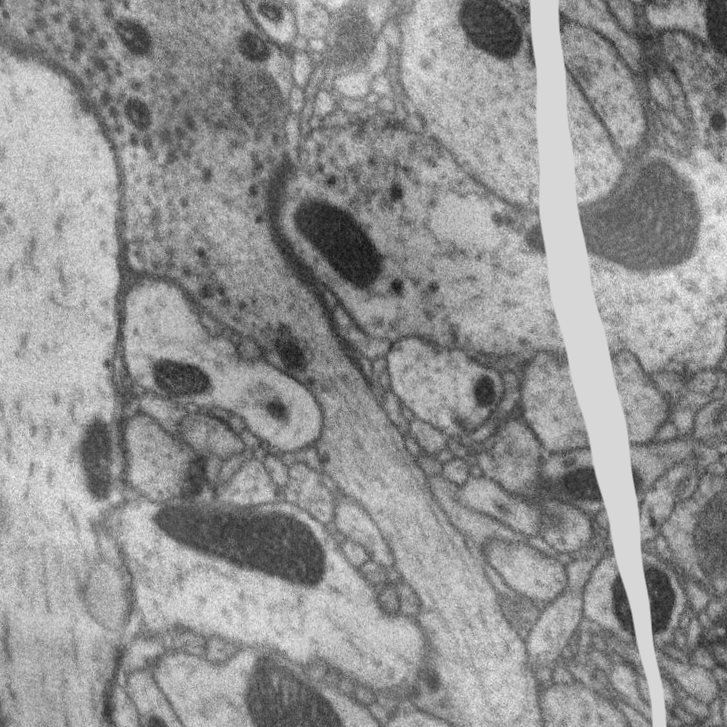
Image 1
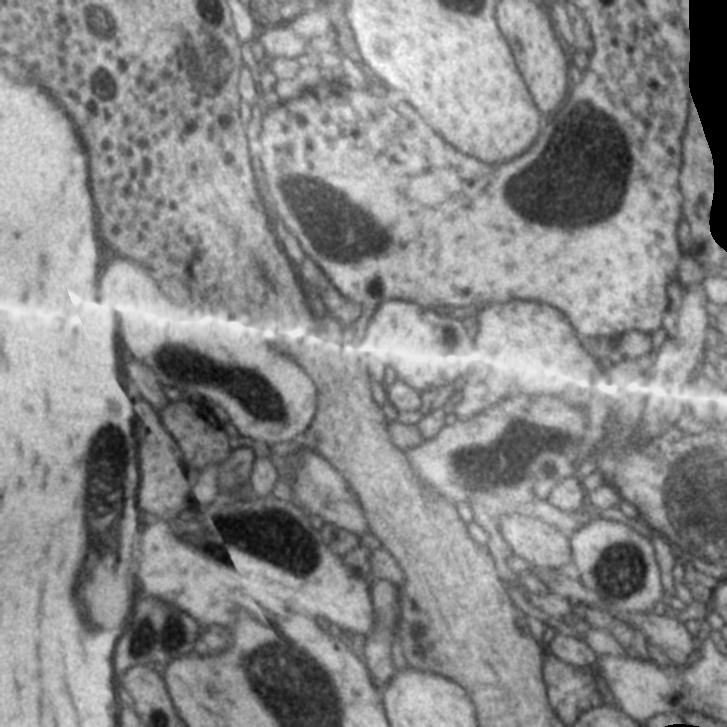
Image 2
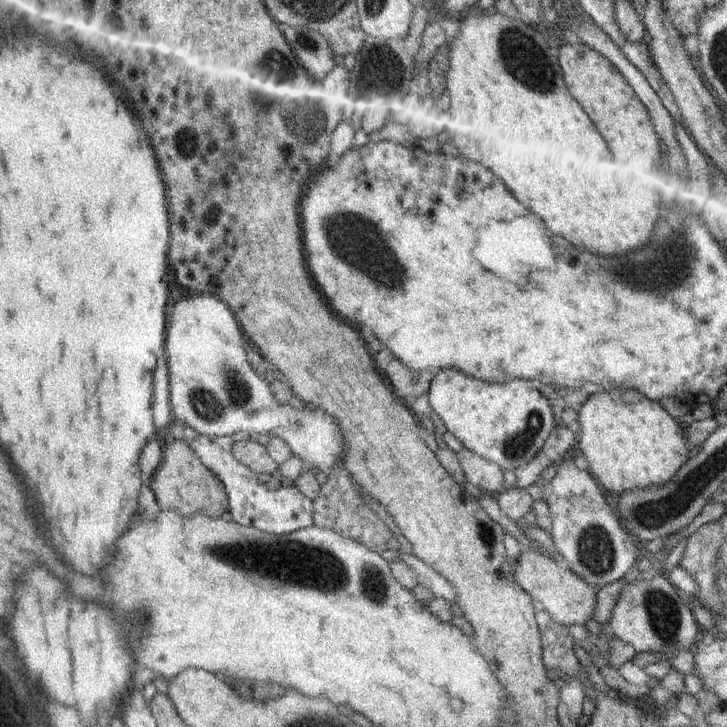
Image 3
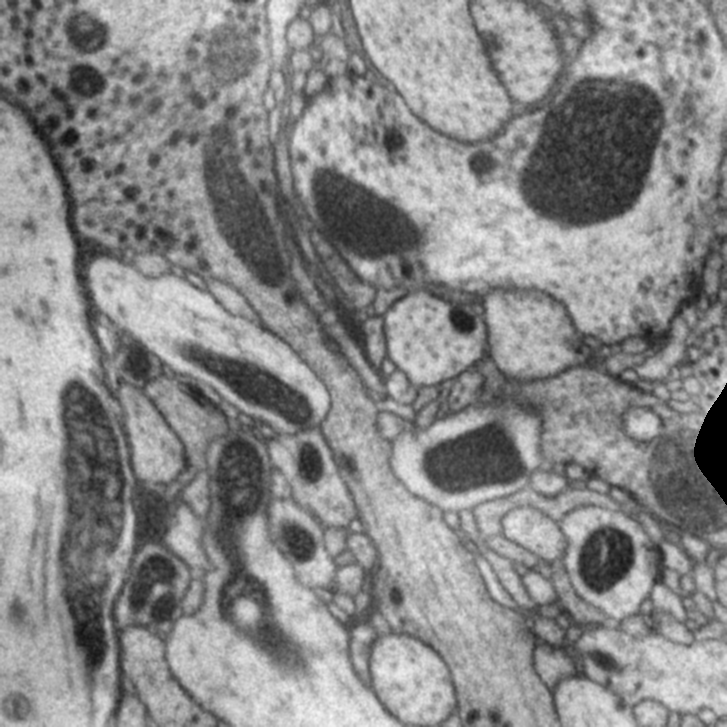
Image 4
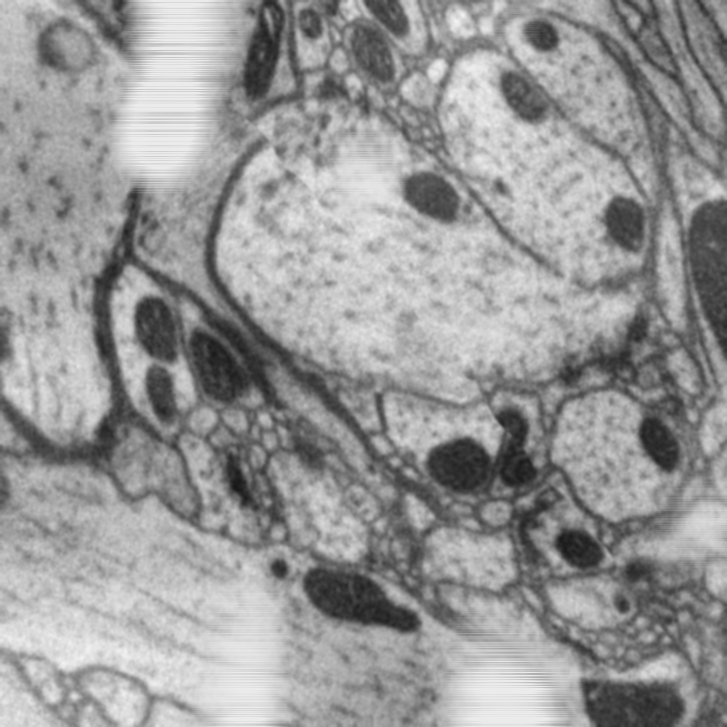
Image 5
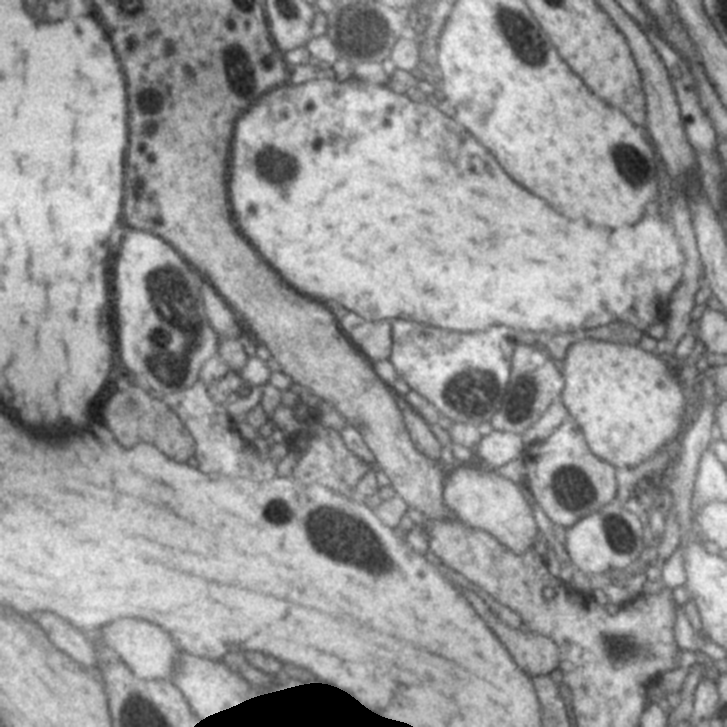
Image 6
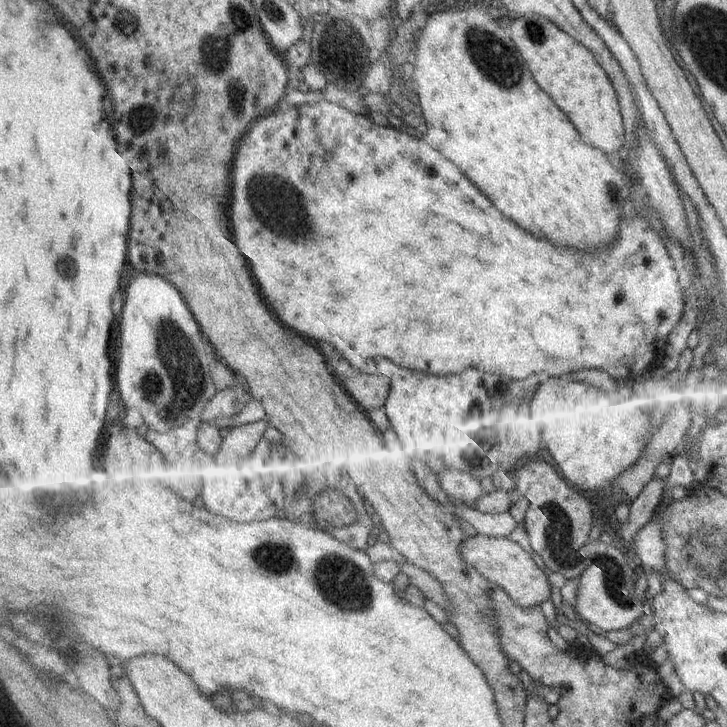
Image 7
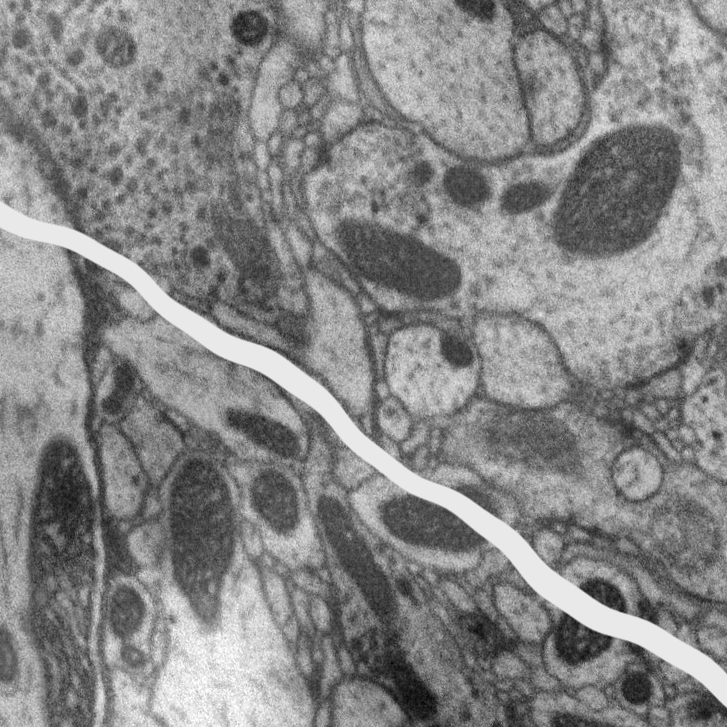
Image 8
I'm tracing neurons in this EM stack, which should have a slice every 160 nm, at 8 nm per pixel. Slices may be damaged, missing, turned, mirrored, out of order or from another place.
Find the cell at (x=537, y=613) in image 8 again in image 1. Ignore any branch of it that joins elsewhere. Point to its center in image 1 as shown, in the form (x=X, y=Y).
(x=534, y=575)

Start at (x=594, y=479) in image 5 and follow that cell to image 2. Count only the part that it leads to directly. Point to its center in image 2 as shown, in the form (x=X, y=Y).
(x=528, y=345)

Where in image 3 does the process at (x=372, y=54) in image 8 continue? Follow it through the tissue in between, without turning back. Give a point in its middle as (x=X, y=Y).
(x=518, y=121)

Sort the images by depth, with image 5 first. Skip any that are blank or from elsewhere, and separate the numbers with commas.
5, 6, 7, 3, 1, 2, 4, 8

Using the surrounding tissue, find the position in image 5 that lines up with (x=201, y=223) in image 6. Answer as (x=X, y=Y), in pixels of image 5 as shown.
(x=193, y=260)

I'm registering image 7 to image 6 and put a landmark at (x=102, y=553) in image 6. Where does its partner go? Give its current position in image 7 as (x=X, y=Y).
(x=106, y=584)

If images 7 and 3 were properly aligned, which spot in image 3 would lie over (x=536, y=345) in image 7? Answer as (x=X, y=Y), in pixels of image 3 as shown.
(x=594, y=365)

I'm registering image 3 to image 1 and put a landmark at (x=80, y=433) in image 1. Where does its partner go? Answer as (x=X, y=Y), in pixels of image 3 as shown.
(x=117, y=458)

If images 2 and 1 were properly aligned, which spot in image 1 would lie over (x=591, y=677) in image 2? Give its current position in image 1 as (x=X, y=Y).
(x=595, y=718)

